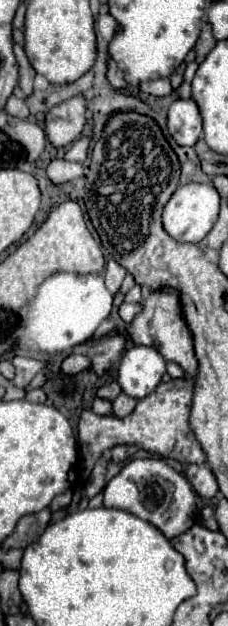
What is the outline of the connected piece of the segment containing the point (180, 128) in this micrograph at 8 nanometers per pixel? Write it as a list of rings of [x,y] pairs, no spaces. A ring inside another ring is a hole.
[[[193,99],[173,101],[167,113],[167,127],[179,145],[193,147],[203,131],[197,103],[193,103]]]

